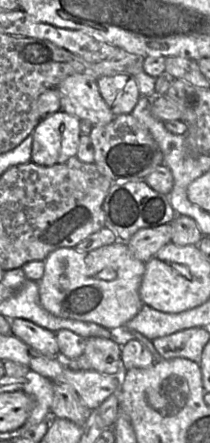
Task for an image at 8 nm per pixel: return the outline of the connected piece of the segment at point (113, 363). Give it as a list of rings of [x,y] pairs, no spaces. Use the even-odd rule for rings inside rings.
[[[88,337],[82,355],[89,361],[91,369],[101,374],[120,377],[124,372],[117,338]]]

